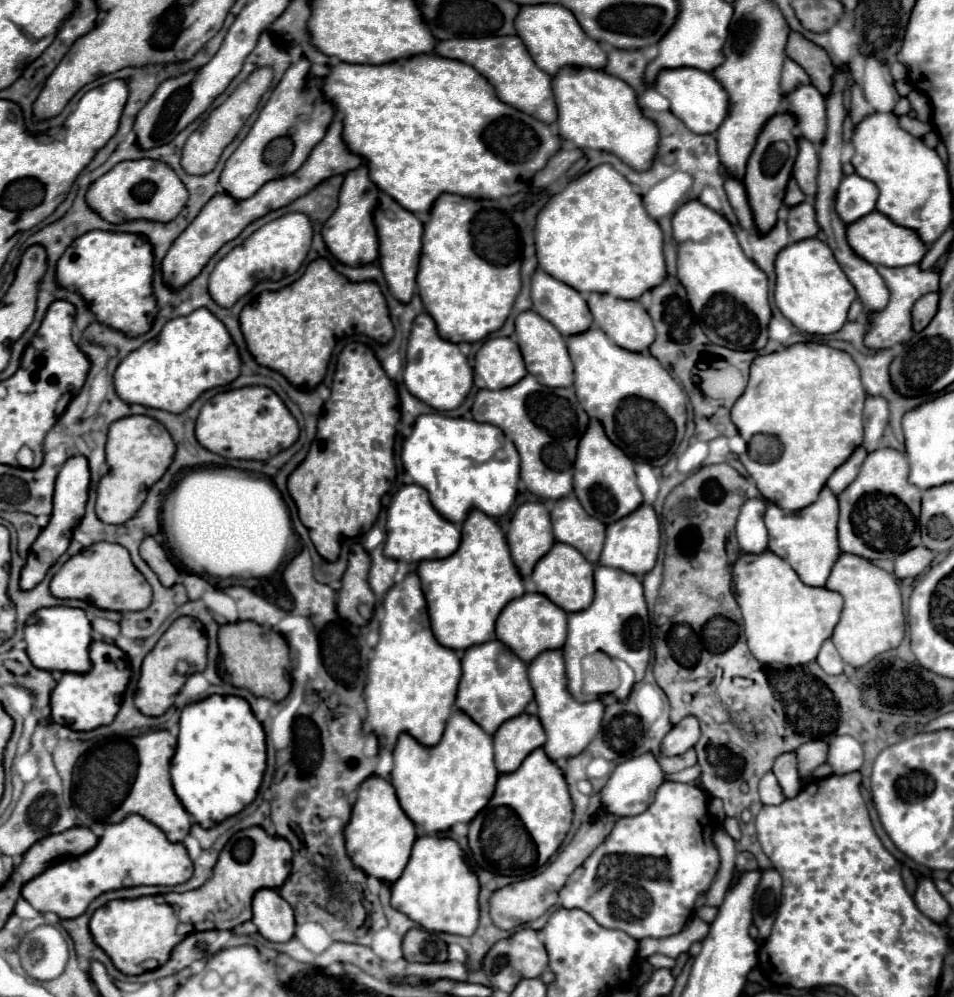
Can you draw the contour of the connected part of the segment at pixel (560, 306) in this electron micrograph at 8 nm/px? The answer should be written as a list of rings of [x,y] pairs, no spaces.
[[[541,268],[531,276],[531,300],[533,310],[547,318],[565,338],[585,332],[593,322],[581,292],[551,278]]]

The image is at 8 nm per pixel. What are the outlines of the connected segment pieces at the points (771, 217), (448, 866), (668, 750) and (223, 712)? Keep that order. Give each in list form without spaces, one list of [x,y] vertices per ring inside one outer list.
[[[783,112],[783,114],[773,116],[761,130],[755,150],[751,152],[751,158],[747,162],[747,174],[743,178],[743,184],[745,184],[745,192],[747,192],[751,212],[753,212],[755,226],[761,234],[767,234],[775,226],[777,212],[783,206],[785,184],[791,176],[791,168],[797,156],[797,138],[791,132],[793,126],[795,126],[795,120],[791,114]]]
[[[425,834],[415,840],[411,860],[407,868],[403,870],[401,878],[391,884],[391,906],[403,914],[407,914],[411,920],[421,924],[429,932],[449,932],[459,936],[471,936],[479,922],[479,878],[469,868],[465,860],[465,852],[453,838],[439,838]]]
[[[695,716],[683,718],[663,738],[663,742],[661,742],[661,754],[665,754],[665,756],[677,756],[677,754],[687,752],[689,748],[695,746],[695,742],[699,740],[699,734],[701,734],[699,720]]]
[[[209,696],[183,708],[177,750],[171,760],[171,780],[185,810],[203,828],[213,828],[249,806],[265,772],[265,732],[247,700]]]

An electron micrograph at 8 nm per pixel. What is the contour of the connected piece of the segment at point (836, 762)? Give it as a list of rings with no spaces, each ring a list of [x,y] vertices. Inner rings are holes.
[[[837,736],[829,744],[829,758],[835,774],[847,774],[859,770],[863,764],[863,746],[853,736]]]

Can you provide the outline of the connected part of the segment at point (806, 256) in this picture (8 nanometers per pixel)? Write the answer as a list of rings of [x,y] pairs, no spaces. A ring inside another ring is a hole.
[[[807,238],[789,244],[775,260],[775,274],[775,304],[801,332],[827,336],[847,322],[847,310],[857,298],[857,292],[825,242],[819,238]]]

